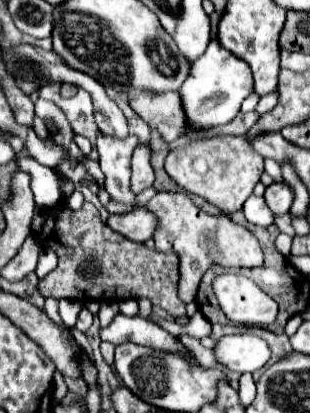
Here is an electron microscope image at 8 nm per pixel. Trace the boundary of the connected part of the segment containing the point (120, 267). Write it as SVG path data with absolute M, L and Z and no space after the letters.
M60 202L56 208L48 210L46 224L38 238L40 244L52 248L60 260L58 268L38 284L44 298L68 298L82 304L92 300L150 298L154 306L160 306L172 318L186 316L186 304L178 296L178 256L174 252L156 252L142 242L128 240L110 230L92 204L84 202L80 210L72 212Z

